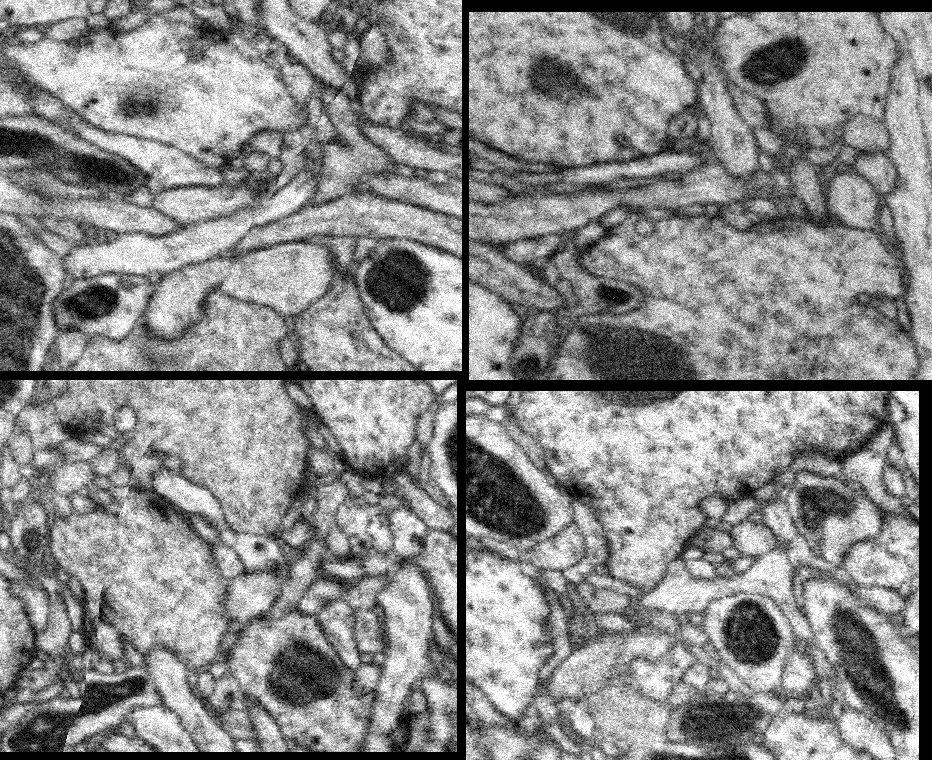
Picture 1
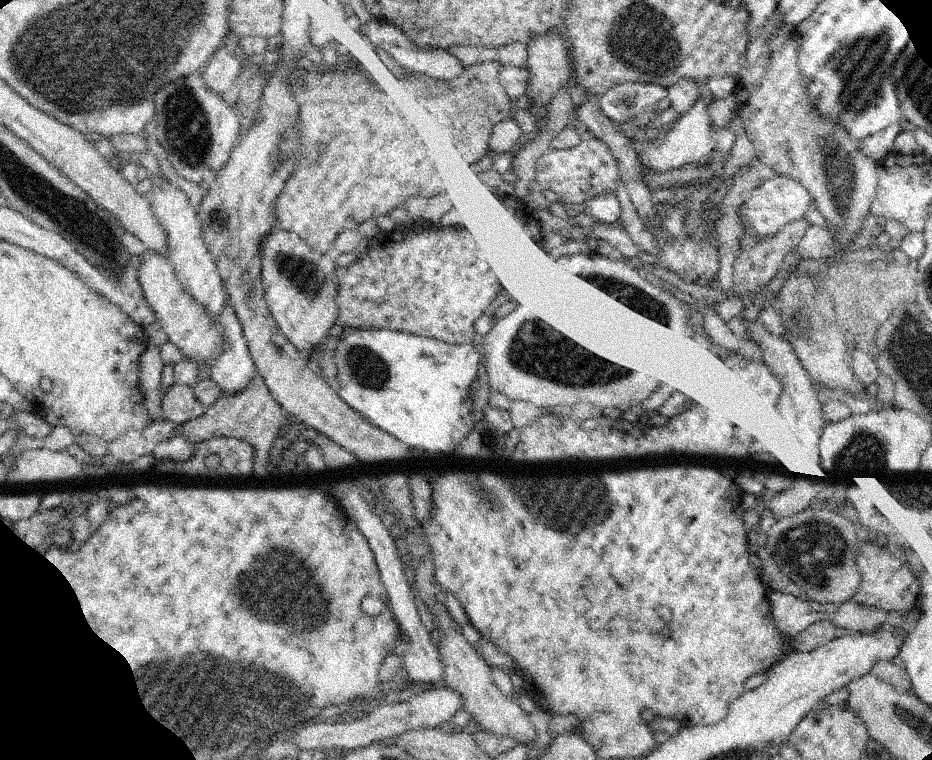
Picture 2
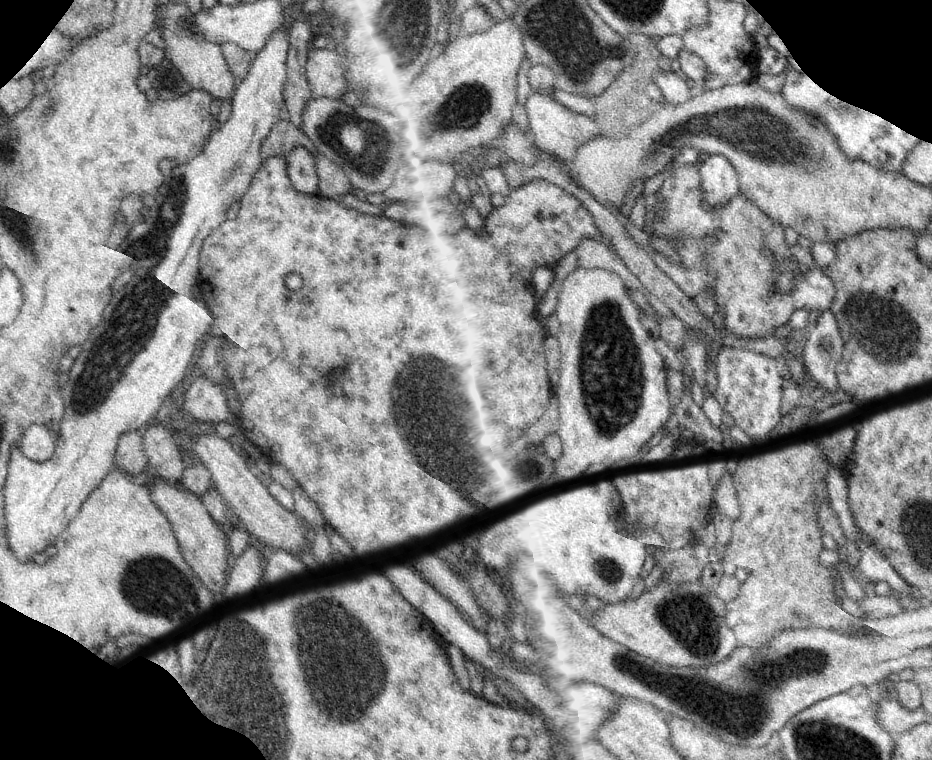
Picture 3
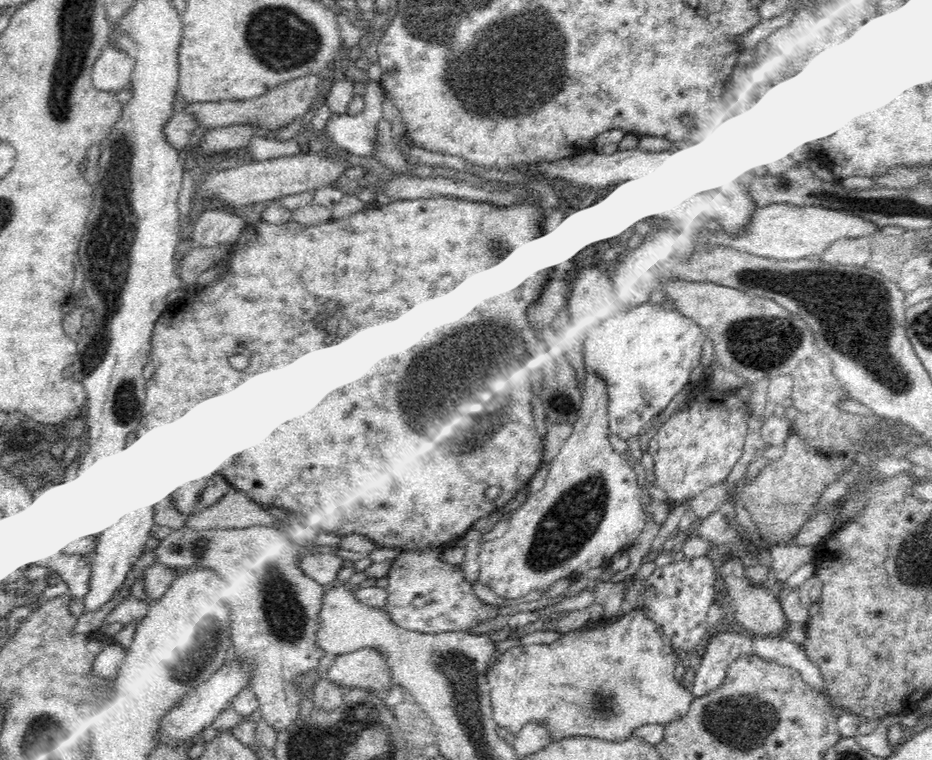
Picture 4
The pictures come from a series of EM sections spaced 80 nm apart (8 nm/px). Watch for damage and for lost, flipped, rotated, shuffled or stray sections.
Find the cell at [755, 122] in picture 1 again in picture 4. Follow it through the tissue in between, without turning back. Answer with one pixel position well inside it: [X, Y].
[291, 100]

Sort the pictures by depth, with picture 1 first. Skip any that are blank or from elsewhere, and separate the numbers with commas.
1, 2, 3, 4

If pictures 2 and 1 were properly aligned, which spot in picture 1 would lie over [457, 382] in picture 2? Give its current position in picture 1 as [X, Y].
[456, 354]

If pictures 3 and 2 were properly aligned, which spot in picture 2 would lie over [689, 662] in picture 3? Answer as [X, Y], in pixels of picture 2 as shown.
[275, 282]

